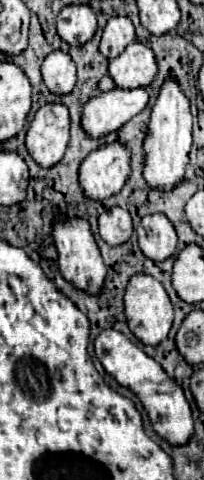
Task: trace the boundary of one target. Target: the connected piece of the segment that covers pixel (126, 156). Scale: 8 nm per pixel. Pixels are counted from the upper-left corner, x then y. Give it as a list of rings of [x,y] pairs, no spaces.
[[[116,143],[92,151],[80,165],[78,181],[82,193],[92,201],[104,201],[116,195],[130,173],[130,151]]]

